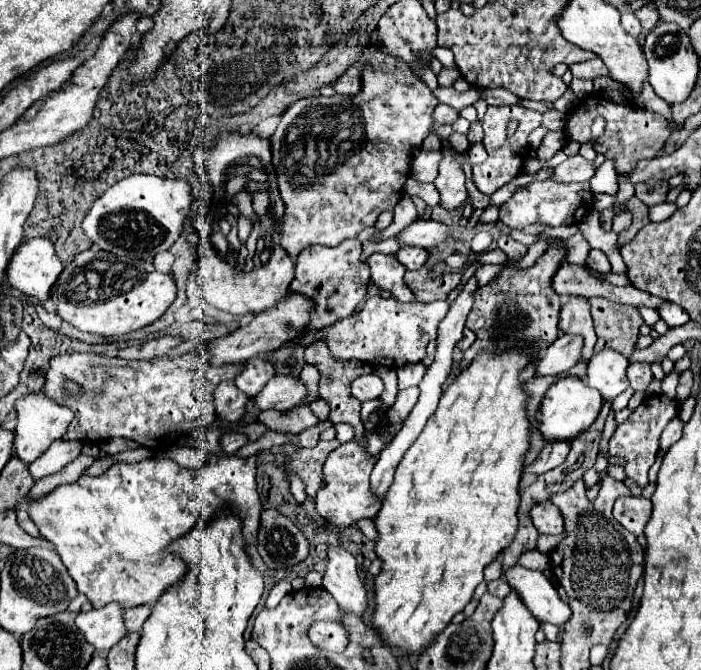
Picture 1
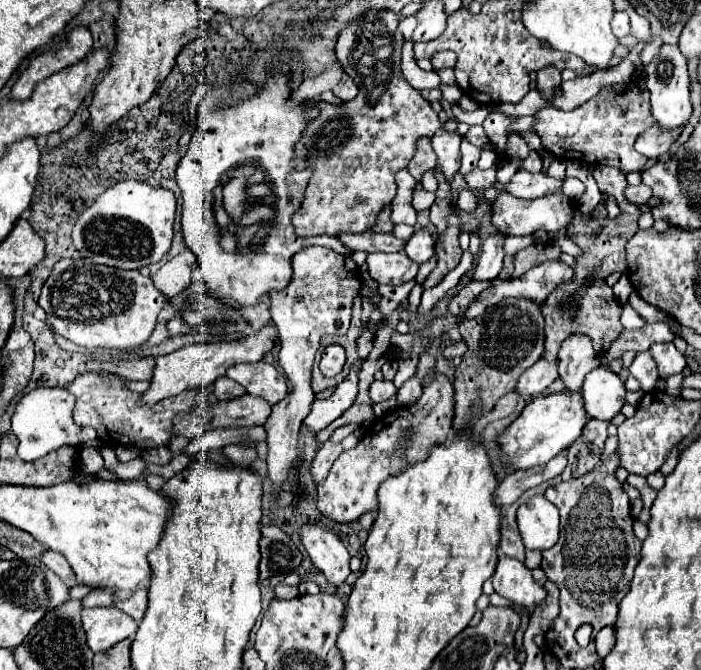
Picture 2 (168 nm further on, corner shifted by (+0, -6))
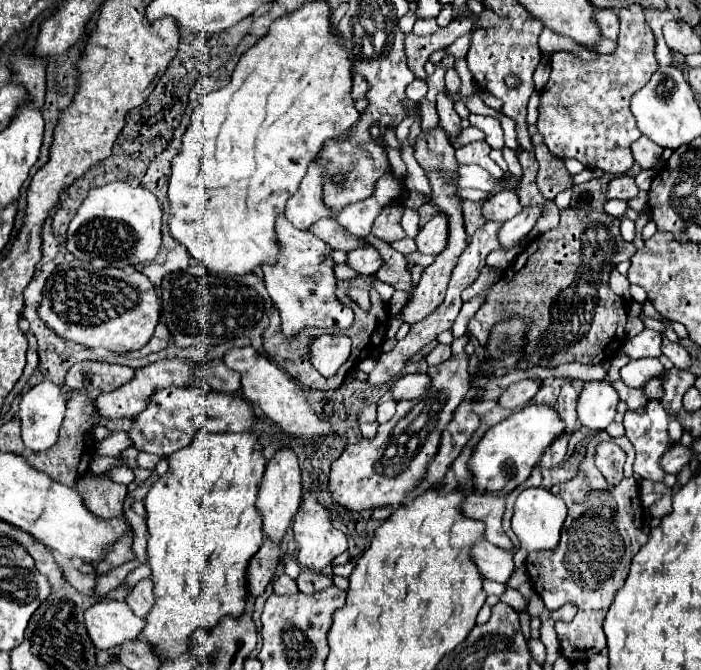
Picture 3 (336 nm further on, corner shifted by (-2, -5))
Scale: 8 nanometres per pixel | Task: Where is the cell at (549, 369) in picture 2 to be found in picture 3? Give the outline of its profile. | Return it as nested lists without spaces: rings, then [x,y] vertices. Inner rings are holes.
[[[525,379],[525,381],[513,383],[499,395],[497,401],[501,407],[507,407],[507,409],[521,407],[533,399],[533,395],[539,391],[539,385],[541,383],[537,379]]]

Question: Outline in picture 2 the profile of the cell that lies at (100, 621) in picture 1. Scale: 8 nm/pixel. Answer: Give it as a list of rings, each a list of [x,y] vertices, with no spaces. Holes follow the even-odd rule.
[[[115,606],[83,610],[81,618],[87,644],[93,652],[103,652],[137,632],[137,622]]]

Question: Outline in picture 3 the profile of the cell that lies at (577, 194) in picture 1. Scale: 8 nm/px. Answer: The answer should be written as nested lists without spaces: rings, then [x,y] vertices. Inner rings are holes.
[[[497,191],[487,201],[483,201],[481,213],[487,221],[507,221],[521,211],[521,203],[513,191]]]

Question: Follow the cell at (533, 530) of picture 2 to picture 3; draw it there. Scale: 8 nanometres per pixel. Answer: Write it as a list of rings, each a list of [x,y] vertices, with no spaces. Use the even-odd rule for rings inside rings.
[[[543,487],[523,489],[515,501],[515,511],[513,511],[513,531],[521,543],[521,547],[513,555],[515,567],[519,569],[531,551],[555,549],[559,543],[561,527],[563,527],[565,519],[567,519],[567,505],[561,497],[553,495],[549,489],[543,489]]]

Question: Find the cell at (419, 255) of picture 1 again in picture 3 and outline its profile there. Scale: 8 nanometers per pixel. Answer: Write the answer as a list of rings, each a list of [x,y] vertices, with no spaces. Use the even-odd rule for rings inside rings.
[[[437,211],[437,215],[423,225],[419,235],[415,237],[415,243],[421,253],[439,255],[447,245],[447,237],[449,237],[447,215],[443,211]]]

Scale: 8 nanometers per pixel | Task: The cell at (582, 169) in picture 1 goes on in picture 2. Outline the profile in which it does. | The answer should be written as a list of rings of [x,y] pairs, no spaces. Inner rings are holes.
[[[519,170],[519,172],[511,178],[511,182],[507,182],[507,184],[497,184],[497,182],[495,182],[495,188],[507,190],[507,192],[513,194],[513,196],[539,198],[539,196],[545,196],[545,194],[561,192],[563,184],[565,184],[563,180],[551,178],[551,176],[543,174],[543,172],[533,174],[533,172],[527,172],[527,170]]]

